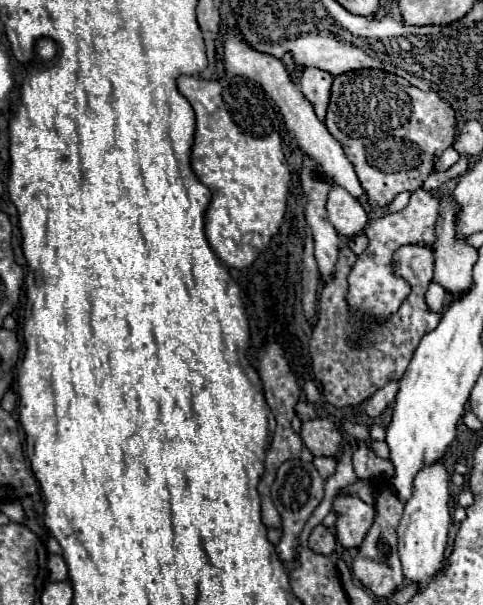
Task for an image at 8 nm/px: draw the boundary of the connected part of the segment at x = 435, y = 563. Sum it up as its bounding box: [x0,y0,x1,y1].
[397,461,451,589]

